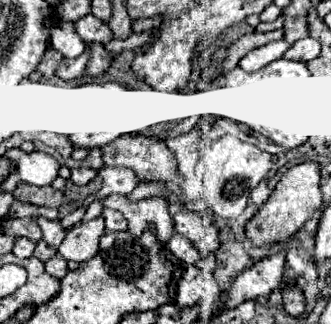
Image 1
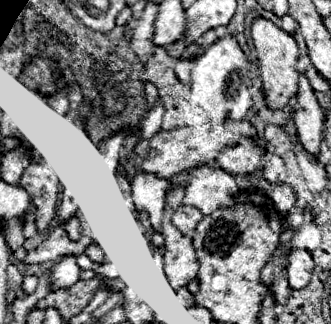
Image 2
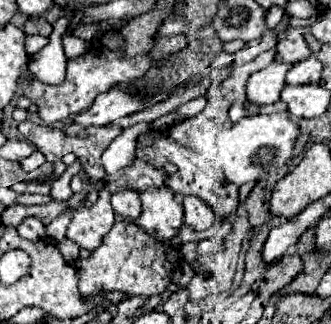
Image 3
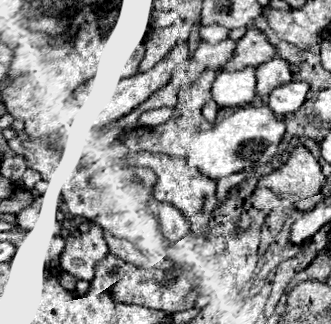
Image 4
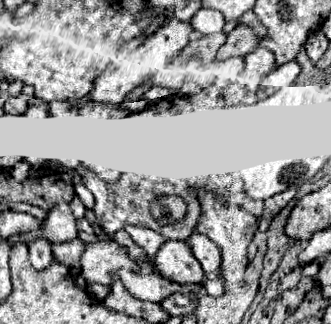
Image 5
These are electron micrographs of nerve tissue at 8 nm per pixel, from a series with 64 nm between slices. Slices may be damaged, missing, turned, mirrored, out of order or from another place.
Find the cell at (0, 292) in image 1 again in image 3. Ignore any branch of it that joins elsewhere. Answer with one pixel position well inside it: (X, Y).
(16, 264)

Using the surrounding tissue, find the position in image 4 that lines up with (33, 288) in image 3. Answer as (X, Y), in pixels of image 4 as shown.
(67, 313)

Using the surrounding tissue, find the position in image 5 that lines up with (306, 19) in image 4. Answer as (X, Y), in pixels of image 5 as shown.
(296, 4)

